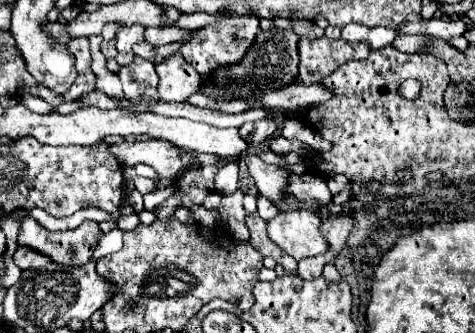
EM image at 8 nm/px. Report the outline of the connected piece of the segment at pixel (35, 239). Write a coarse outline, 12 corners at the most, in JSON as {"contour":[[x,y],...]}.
{"contour":[[27,216],[17,242],[59,264],[85,264],[99,226],[49,232]]}

